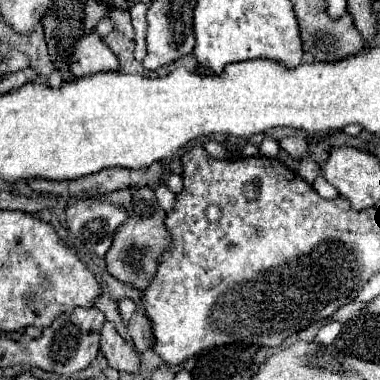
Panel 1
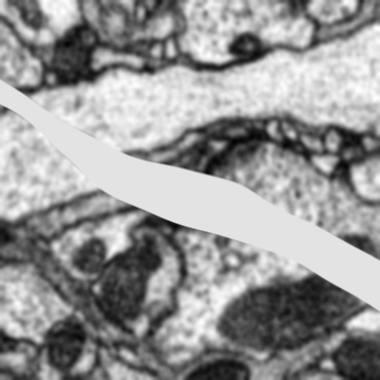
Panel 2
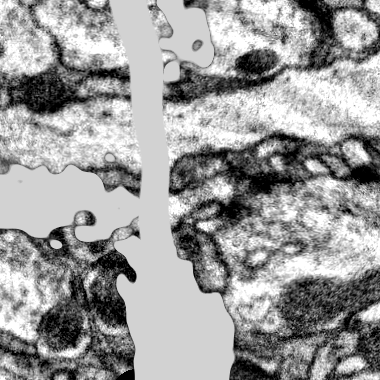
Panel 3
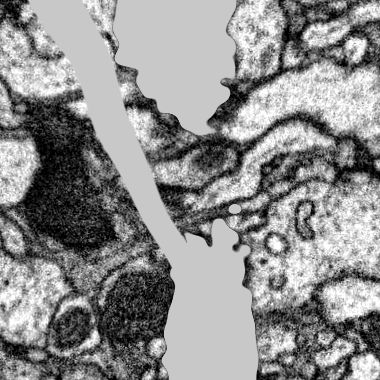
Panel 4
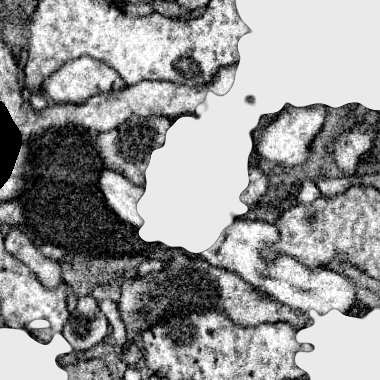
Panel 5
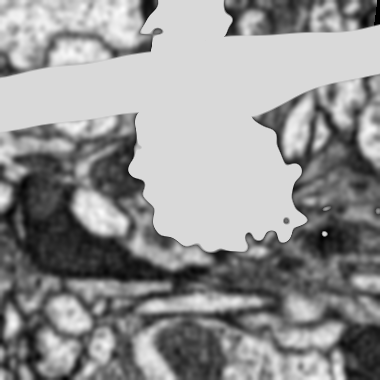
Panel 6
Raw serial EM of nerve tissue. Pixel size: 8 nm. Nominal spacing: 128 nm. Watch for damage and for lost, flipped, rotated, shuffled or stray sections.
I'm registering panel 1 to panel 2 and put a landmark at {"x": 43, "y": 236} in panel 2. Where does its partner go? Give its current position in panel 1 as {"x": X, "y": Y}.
{"x": 60, "y": 207}

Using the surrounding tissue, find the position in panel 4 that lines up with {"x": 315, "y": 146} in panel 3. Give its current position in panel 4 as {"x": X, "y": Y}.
{"x": 304, "y": 143}

